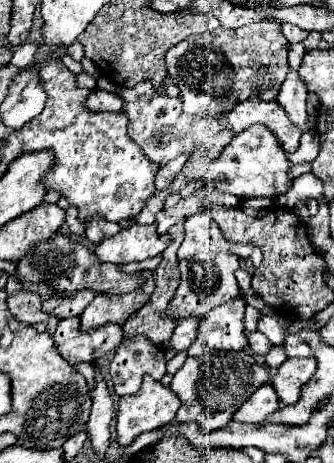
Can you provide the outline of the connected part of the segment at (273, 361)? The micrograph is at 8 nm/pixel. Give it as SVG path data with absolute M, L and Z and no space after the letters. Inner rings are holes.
M275 345L266 355L266 364L270 368L278 368L286 359L283 345Z

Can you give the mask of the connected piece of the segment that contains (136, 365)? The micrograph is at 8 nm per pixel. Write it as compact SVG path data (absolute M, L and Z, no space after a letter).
M124 340L110 362L116 396L136 394L144 374L150 374L154 380L162 380L166 374L164 348L152 346L148 340Z

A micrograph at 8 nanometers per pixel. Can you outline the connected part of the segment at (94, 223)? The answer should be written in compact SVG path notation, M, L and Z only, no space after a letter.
M92 216L90 220L86 220L86 238L94 244L98 244L102 238L112 236L120 230L120 226L116 222L104 220L102 216Z

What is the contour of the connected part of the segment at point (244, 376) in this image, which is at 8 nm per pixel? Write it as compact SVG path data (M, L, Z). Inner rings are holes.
M246 350L240 352L208 352L198 358L188 358L184 366L174 374L170 388L180 396L182 406L176 414L178 422L198 422L202 432L222 430L232 414L270 380L266 366L260 366Z

